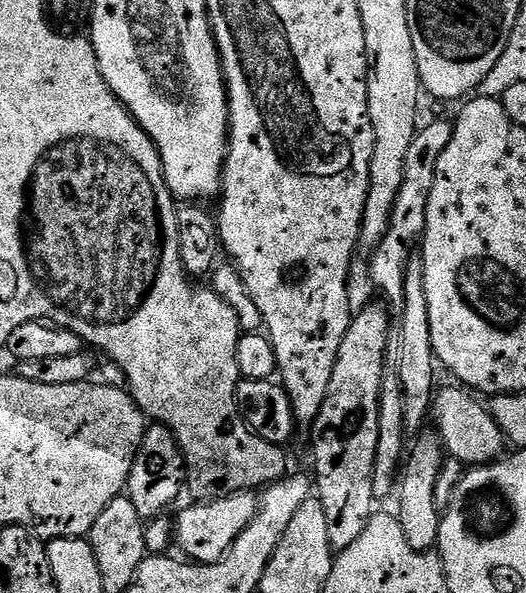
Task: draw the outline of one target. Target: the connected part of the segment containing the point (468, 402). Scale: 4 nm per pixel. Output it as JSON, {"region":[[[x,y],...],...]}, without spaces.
{"region":[[[440,387],[433,401],[433,422],[435,420],[437,424],[435,426],[446,455],[452,460],[460,460],[464,466],[490,464],[491,461],[500,459],[505,452],[505,437],[492,418],[488,405],[466,387],[454,387]]]}

